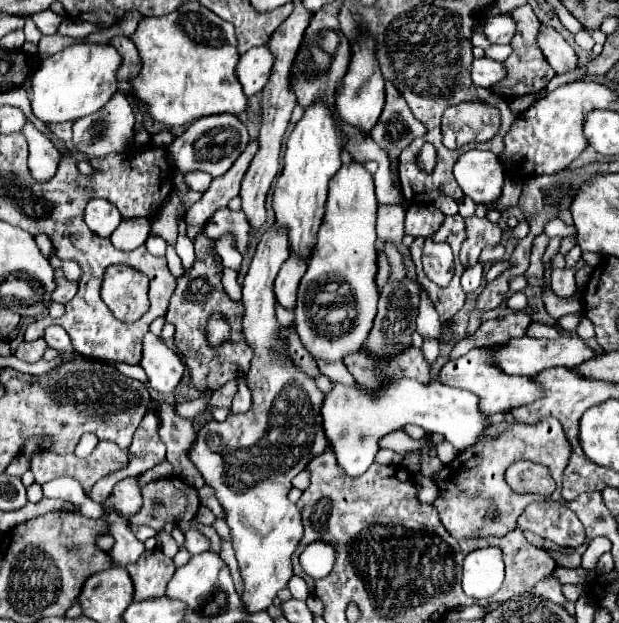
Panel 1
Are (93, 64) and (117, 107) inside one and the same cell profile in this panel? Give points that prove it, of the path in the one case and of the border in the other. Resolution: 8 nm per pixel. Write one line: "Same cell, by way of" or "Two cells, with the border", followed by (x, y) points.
Two cells, with the border (73, 123), (80, 118), (85, 118), (101, 110), (102, 106), (105, 106), (114, 95), (114, 92), (117, 91)

